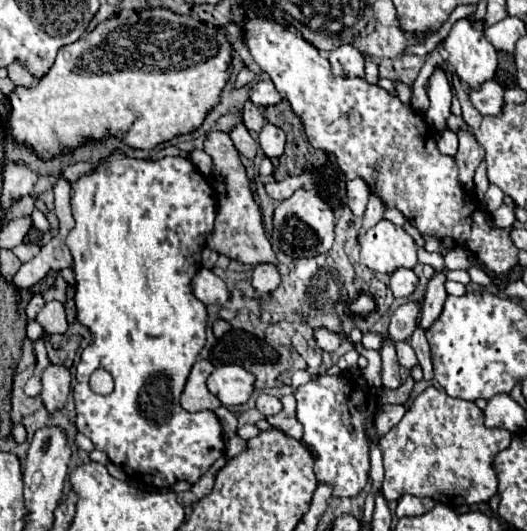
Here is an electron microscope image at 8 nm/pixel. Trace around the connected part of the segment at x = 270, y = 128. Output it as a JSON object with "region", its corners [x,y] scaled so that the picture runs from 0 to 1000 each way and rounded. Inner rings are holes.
{"region":[[[507,232],[499,239],[499,247],[491,250],[491,273],[495,273],[495,281],[503,284],[503,292],[510,299],[533,296],[537,292],[537,277],[541,277],[541,250],[529,239]]]}

